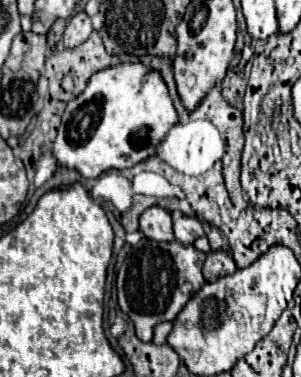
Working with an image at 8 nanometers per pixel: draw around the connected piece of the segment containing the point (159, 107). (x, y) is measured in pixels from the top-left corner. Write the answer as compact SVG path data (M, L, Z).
M142 61L118 63L96 71L86 89L68 101L54 141L54 157L84 177L98 177L108 169L128 169L150 159L176 123L178 113L160 71Z

